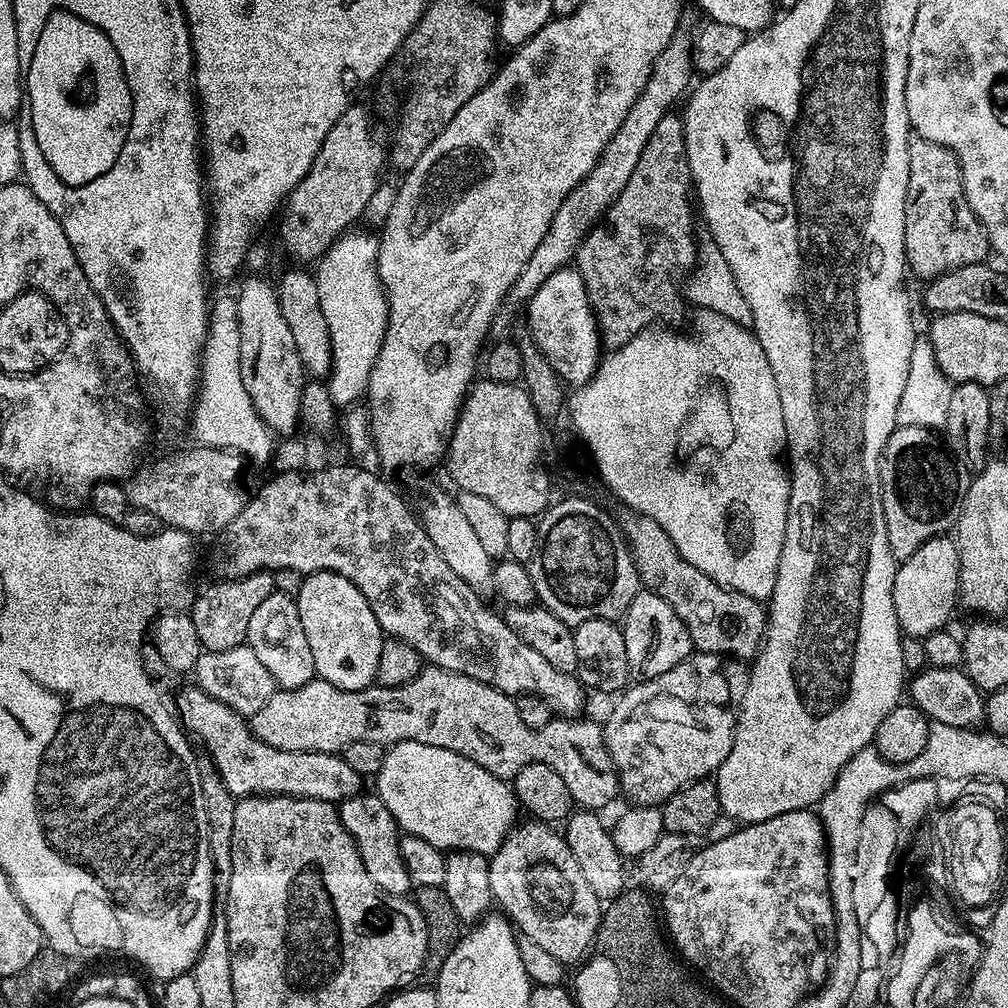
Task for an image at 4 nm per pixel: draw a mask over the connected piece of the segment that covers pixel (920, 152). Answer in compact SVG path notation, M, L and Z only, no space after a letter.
M913 135L908 142L910 150L910 182L908 183L908 197L906 198L906 258L911 275L921 276L924 282L931 281L933 278L943 276L946 272L953 272L956 268L961 268L967 264L979 264L985 259L984 255L989 255L988 237L984 234L984 227L978 222L974 210L966 202L966 194L962 186L962 170L958 158L946 146L938 146L938 142L930 142L926 138Z

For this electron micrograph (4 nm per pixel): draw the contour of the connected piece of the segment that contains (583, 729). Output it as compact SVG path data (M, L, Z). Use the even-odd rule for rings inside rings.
M421 667L418 675L410 682L393 688L373 686L362 690L342 690L330 686L330 682L314 678L297 688L278 690L250 717L252 735L278 750L291 752L334 752L343 753L350 742L378 742L385 746L413 740L429 743L430 746L445 747L456 751L492 775L511 781L527 764L545 764L558 770L566 790L570 790L573 801L584 810L600 810L603 804L618 796L618 773L604 745L604 729L599 723L585 718L553 718L546 726L531 728L518 718L516 701L513 697L478 682L469 676L451 672L445 668Z

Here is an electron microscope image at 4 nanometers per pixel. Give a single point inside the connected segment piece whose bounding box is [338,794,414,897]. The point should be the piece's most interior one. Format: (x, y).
(375, 832)

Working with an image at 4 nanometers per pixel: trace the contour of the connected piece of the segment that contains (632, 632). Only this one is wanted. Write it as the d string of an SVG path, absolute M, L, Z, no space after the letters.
M641 590L636 593L634 602L630 602L628 613L622 618L624 629L624 641L626 642L626 662L628 663L628 675L633 681L653 680L666 670L674 670L678 662L682 662L692 655L692 639L690 630L670 610L670 602L662 602L658 594Z

